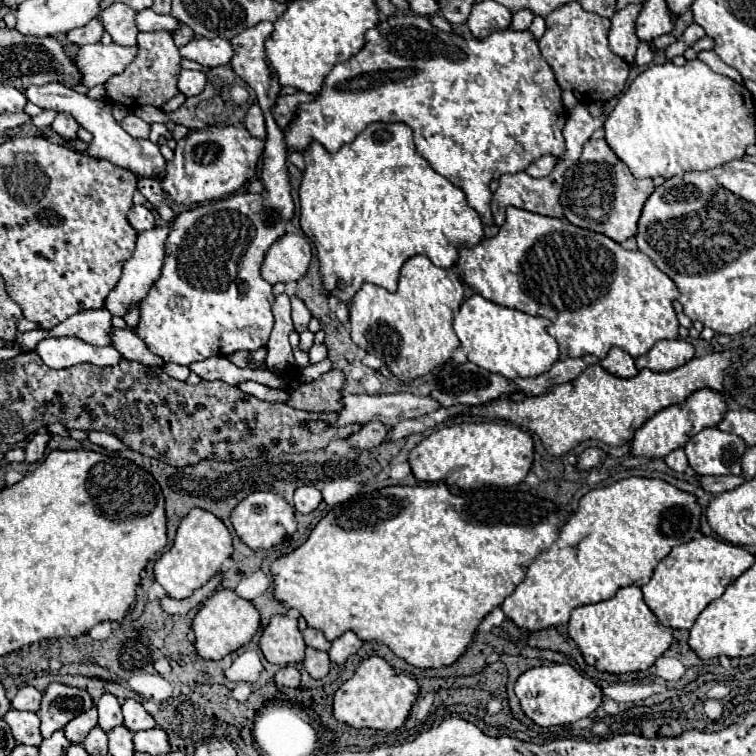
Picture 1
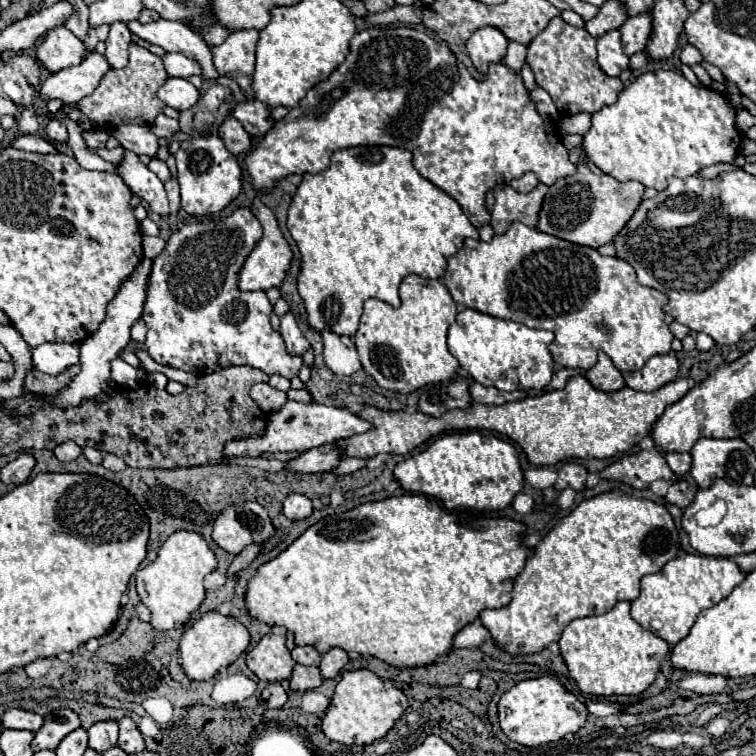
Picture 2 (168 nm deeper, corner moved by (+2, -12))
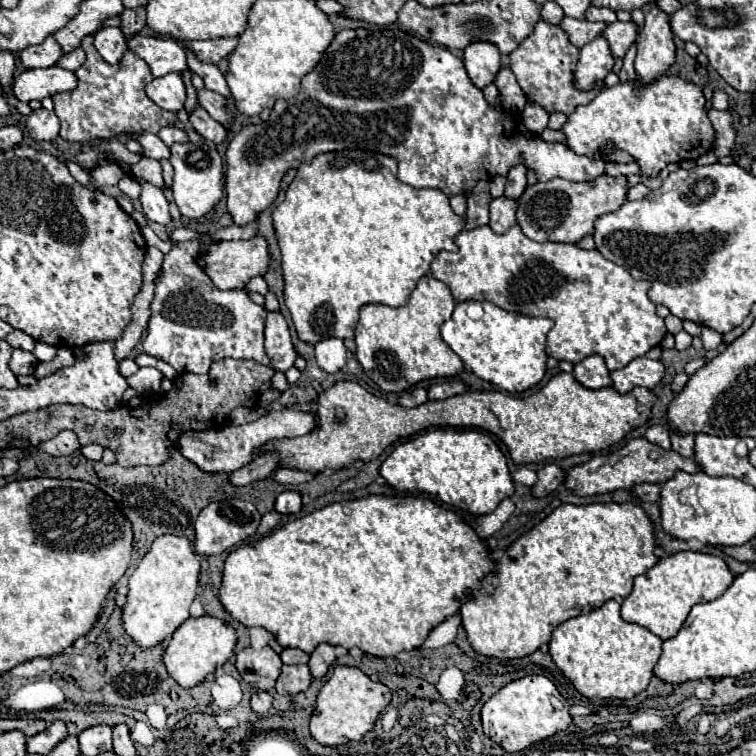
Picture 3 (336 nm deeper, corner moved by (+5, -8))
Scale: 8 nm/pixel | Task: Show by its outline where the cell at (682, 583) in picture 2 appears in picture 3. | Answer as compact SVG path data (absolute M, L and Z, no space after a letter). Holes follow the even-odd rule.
M676 552L660 558L658 564L646 574L634 578L634 590L622 602L622 618L648 628L662 640L668 640L678 634L692 606L716 600L730 588L732 582L734 574L720 556L702 552Z

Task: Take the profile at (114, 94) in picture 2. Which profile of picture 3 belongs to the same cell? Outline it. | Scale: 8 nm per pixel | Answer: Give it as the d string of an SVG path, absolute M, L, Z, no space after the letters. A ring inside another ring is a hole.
M92 36L82 38L82 48L86 52L86 62L76 70L78 88L74 92L64 92L52 96L54 112L60 118L60 136L70 142L92 142L92 140L108 140L122 132L158 132L176 120L174 114L162 110L154 104L144 88L154 80L150 66L136 56L132 50L124 52L120 64L106 64L92 42Z

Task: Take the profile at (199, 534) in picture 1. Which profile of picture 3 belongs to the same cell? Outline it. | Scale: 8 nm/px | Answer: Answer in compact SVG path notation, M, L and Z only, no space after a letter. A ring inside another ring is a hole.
M160 536L128 578L128 602L124 606L124 628L134 642L150 648L164 642L190 618L190 604L196 598L200 558L184 536Z

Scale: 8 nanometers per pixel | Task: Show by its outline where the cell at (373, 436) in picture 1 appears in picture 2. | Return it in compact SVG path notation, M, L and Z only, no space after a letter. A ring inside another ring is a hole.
M323 444L311 448L297 458L285 462L291 472L329 472L341 462L341 450L335 444Z

